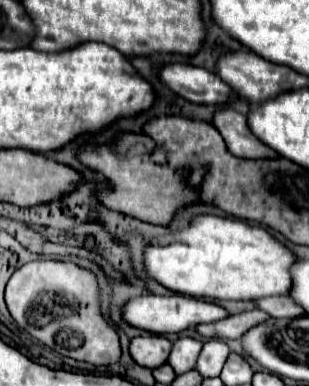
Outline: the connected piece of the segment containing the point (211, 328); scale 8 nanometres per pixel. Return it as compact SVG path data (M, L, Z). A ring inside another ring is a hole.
M251 310L251 312L241 312L241 314L229 314L227 318L219 320L219 322L195 326L195 330L207 338L233 338L235 340L235 338L241 338L247 332L247 328L251 328L263 320L267 320L265 312Z

